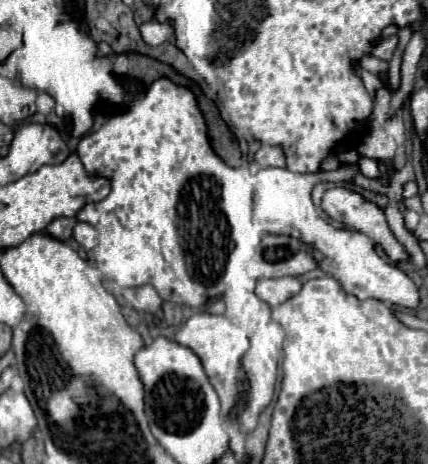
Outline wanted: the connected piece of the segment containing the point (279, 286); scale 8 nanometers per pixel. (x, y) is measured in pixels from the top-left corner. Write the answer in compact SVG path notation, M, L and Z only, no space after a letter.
M285 276L285 278L277 278L277 280L259 280L255 294L267 302L271 308L283 304L285 300L289 300L291 296L295 296L301 290L301 282L297 278Z

